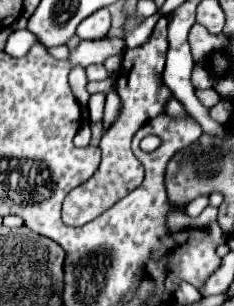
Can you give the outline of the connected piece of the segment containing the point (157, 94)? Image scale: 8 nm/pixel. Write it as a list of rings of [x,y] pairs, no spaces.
[[[163,16],[155,26],[153,36],[141,48],[125,50],[121,72],[115,82],[115,90],[121,98],[121,116],[119,116],[117,124],[113,124],[113,128],[109,128],[109,132],[105,132],[101,138],[99,148],[103,150],[103,160],[101,160],[101,166],[95,172],[95,176],[89,178],[87,182],[83,182],[81,186],[77,186],[75,190],[71,190],[63,202],[63,222],[67,226],[83,226],[83,224],[91,222],[93,218],[101,216],[109,206],[119,202],[123,196],[127,196],[131,190],[135,190],[141,184],[143,166],[131,152],[131,138],[145,122],[159,116],[165,110],[167,102],[173,98],[171,90],[161,80],[167,48],[169,48],[167,18]]]

